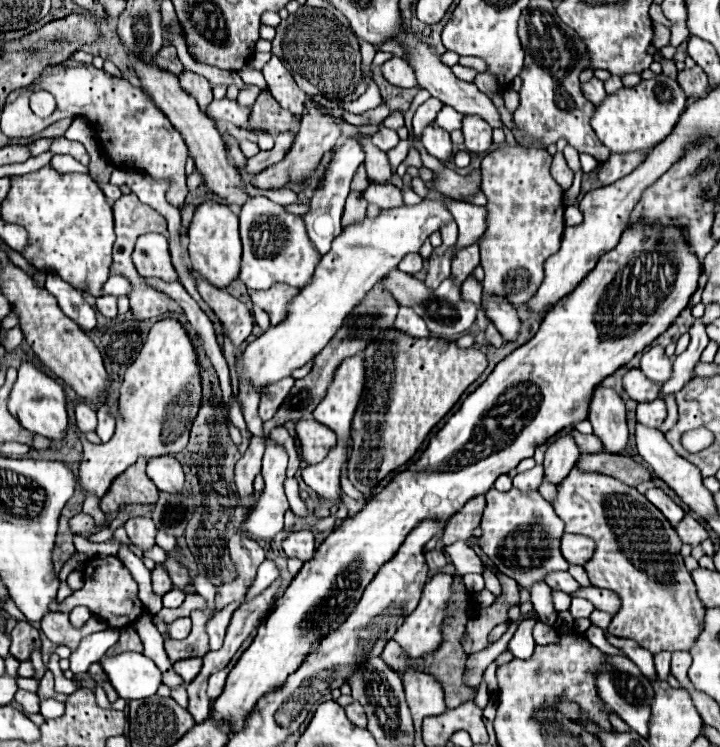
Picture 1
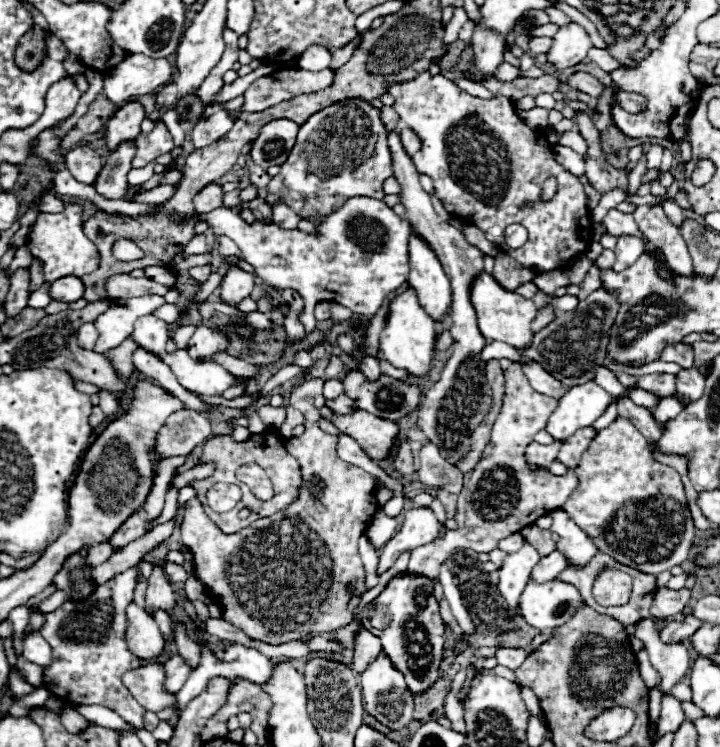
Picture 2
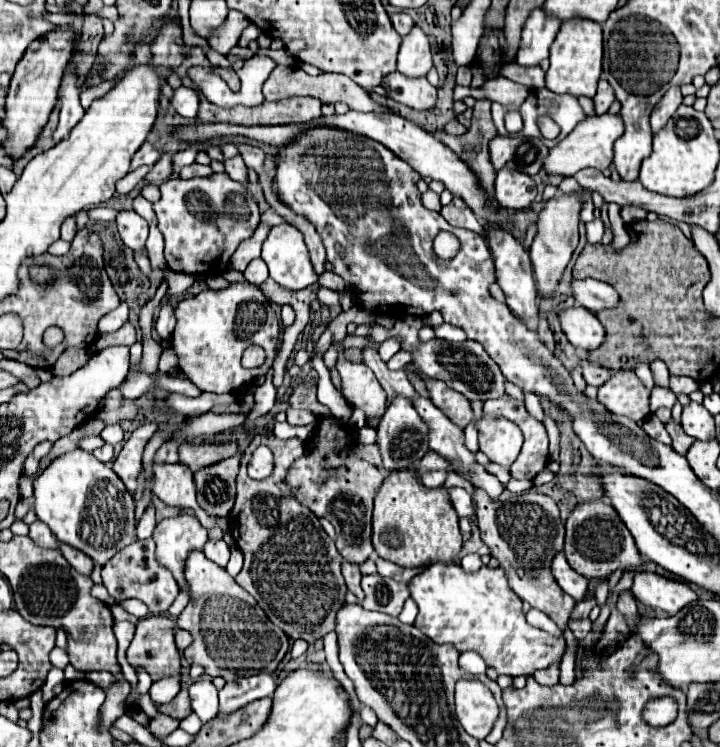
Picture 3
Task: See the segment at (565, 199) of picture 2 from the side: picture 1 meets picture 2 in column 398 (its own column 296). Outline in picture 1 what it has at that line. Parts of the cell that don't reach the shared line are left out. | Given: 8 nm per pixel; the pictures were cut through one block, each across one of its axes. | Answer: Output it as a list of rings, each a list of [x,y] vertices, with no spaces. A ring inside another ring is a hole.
[[[272,56],[272,60],[262,68],[262,73],[270,93],[275,100],[278,100],[280,106],[284,106],[286,110],[292,110],[292,114],[296,114],[296,116],[304,114],[304,104],[306,104],[308,96],[304,94],[304,90],[300,90],[296,86],[294,78],[284,68],[280,58]]]

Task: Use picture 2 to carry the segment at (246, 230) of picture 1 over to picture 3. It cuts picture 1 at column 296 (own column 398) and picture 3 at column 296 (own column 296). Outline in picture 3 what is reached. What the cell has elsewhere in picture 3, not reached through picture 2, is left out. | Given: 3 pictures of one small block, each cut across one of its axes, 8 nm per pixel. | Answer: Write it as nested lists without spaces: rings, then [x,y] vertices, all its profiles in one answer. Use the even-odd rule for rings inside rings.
[[[288,224],[270,228],[262,244],[262,260],[268,264],[270,278],[288,290],[304,290],[318,280],[302,232]]]

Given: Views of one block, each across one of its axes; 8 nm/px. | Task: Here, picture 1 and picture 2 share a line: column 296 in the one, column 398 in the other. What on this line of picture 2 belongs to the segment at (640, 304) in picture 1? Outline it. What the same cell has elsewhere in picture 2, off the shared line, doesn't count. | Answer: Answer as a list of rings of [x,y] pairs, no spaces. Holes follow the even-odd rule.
[[[402,572],[394,576],[372,600],[372,604],[368,604],[360,614],[360,622],[380,638],[384,652],[404,674],[408,688],[414,694],[428,690],[438,680],[438,666],[444,650],[446,628],[438,612],[438,602],[434,598],[434,584],[436,580],[432,578]]]

